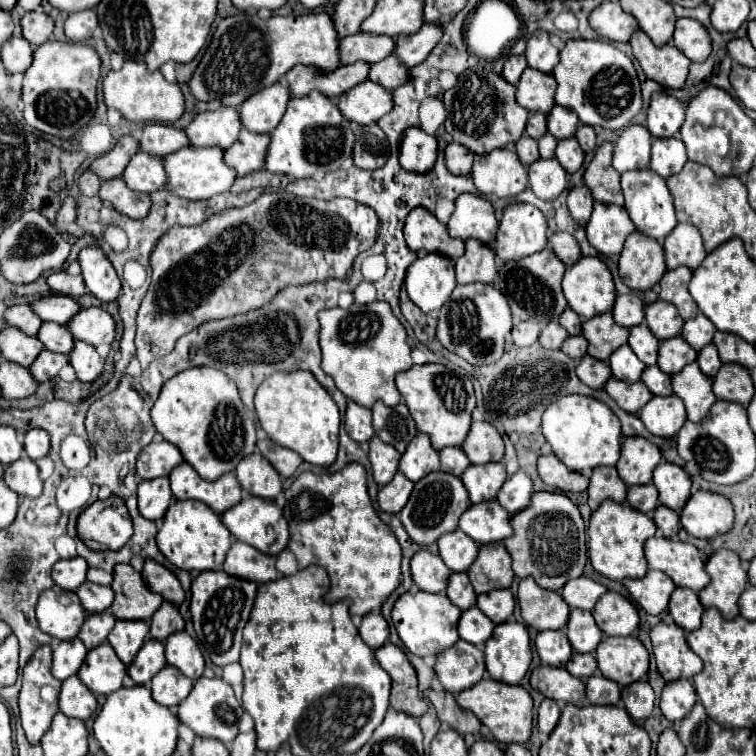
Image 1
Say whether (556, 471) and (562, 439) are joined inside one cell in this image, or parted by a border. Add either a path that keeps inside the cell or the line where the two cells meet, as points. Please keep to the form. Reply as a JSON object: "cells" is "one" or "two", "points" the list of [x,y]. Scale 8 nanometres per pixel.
{"cells":"two","points":[[552,451],[569,469],[572,469],[573,471],[578,471],[579,473],[582,473],[590,479]]}

